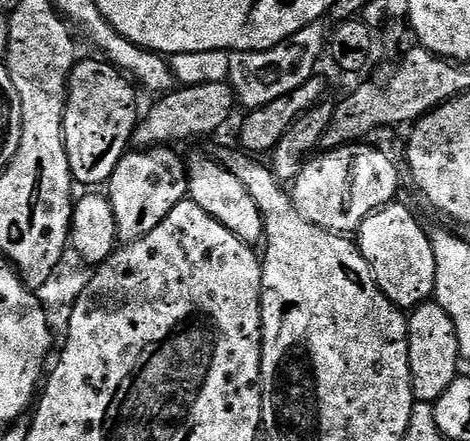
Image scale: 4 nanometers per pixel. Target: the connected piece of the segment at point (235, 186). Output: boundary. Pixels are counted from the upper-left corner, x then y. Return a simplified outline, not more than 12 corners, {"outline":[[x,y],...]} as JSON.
{"outline":[[221,159],[186,164],[189,199],[245,244],[263,243],[262,215]]}

